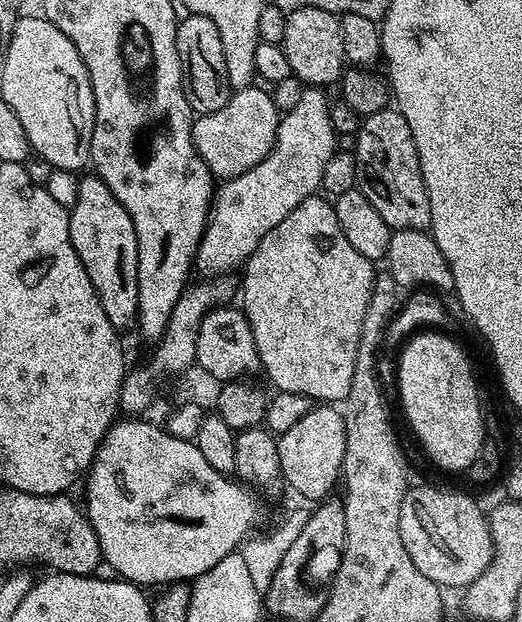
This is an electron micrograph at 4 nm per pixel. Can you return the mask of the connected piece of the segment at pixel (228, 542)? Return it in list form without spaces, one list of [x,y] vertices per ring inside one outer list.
[[[139,416],[122,420],[116,421],[103,437],[85,478],[85,513],[93,524],[93,532],[97,532],[103,560],[116,569],[120,579],[134,582],[140,588],[190,583],[209,572],[218,561],[238,551],[248,540],[255,526],[252,491],[234,477],[213,468],[194,442],[181,440],[162,425],[143,422],[147,420]]]

